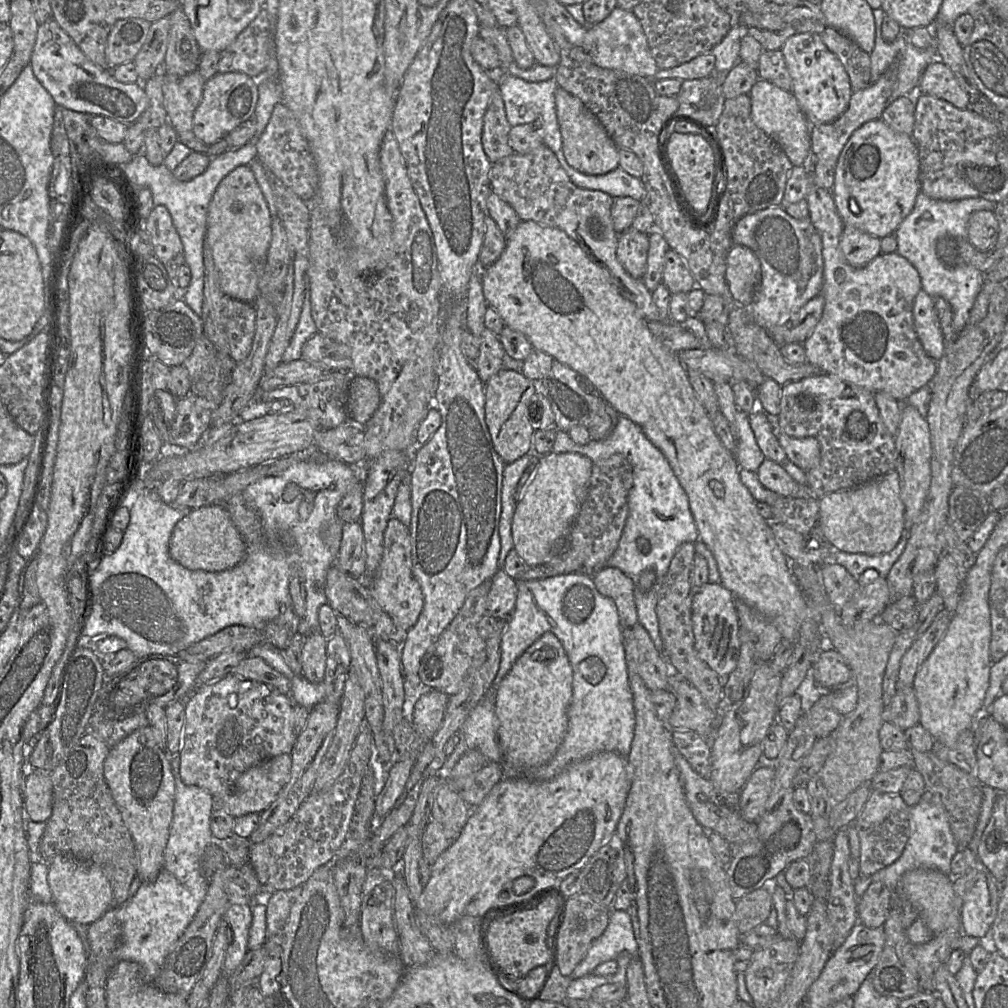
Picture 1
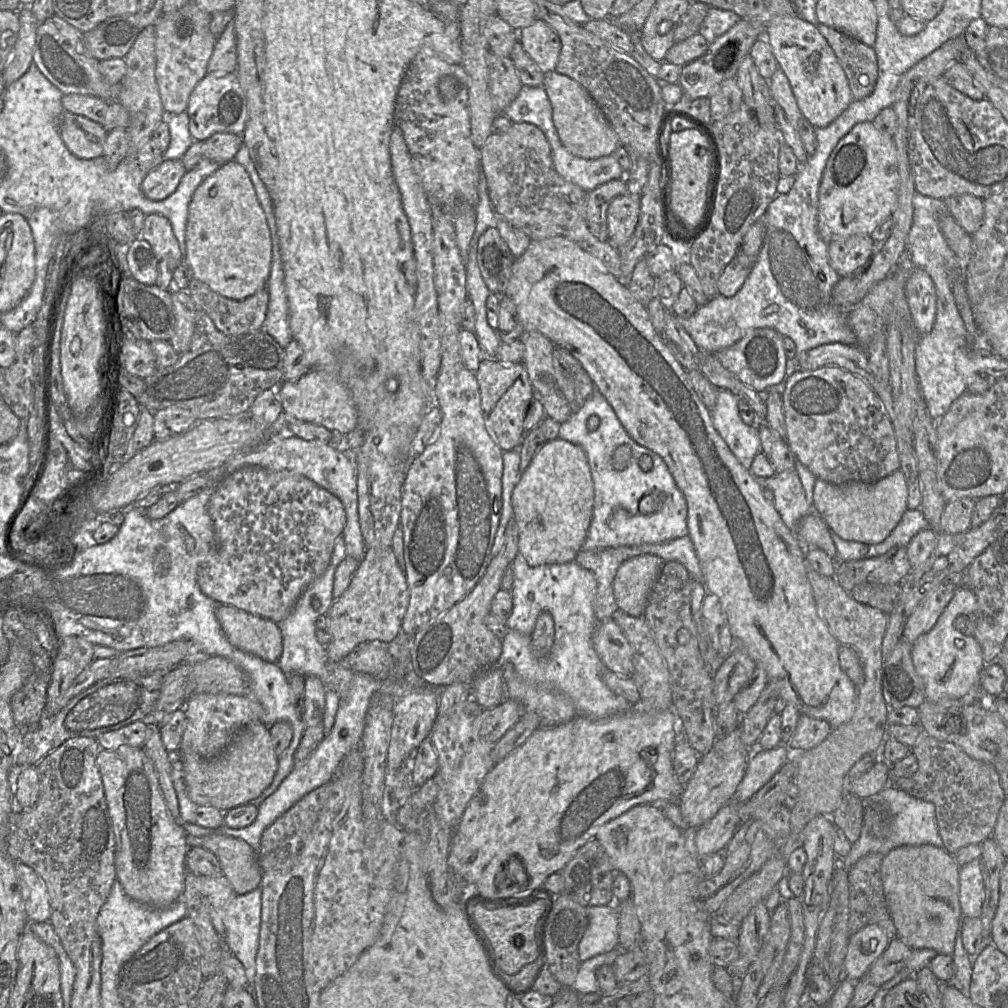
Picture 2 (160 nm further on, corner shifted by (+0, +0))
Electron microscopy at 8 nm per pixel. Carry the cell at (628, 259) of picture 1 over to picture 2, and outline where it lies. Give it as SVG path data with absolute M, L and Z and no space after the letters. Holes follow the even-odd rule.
M626 193L612 199L607 209L609 241L618 249L633 235L640 216L641 196Z

